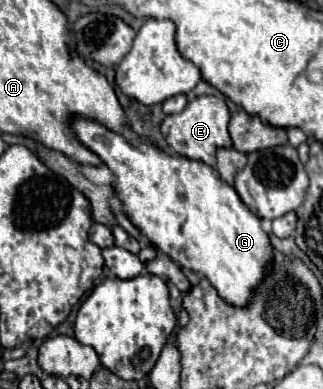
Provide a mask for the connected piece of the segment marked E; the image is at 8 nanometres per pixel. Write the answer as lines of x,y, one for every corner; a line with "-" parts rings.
202,95
202,97
196,97
194,101
190,101
182,113
168,115
162,121
162,135
174,153
214,167
216,149
232,145
232,139
228,133
228,123
230,123
230,111
228,111
226,101
218,99
214,95

